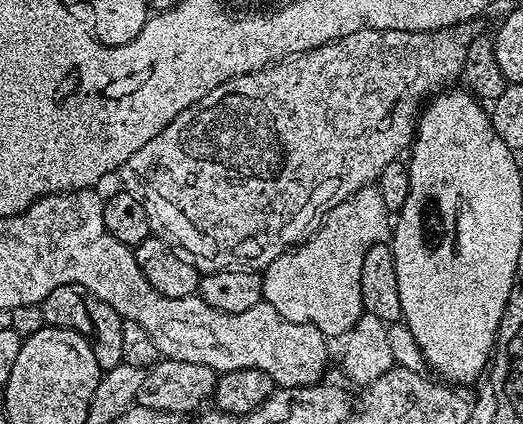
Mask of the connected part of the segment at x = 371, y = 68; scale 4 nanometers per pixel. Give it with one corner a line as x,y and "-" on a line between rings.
479,20
462,21
459,25
451,25
445,29
429,29
427,33
393,29
354,31
350,35
339,37
337,41
327,41
317,49
293,53
283,61
267,65
265,69
238,75
226,83
213,86
201,101
193,101
188,108
181,109
179,115
173,117
171,123
164,126
161,133
156,133
154,139
146,143
146,147
138,147
138,151
134,151
134,155
130,155
130,159
122,167
123,172
128,172
138,184
144,185
142,200
153,234
168,242
171,249
183,253
201,274
217,273
220,269
263,271
270,263
274,263
274,259
301,244
313,232
317,222
335,205
373,184
378,179
382,167
397,160
401,156
400,152
403,149
405,152
411,146
416,131
418,110
445,86
452,87
457,84
458,78
464,72
466,47
470,47
470,43
474,43
474,39
481,36
480,24

